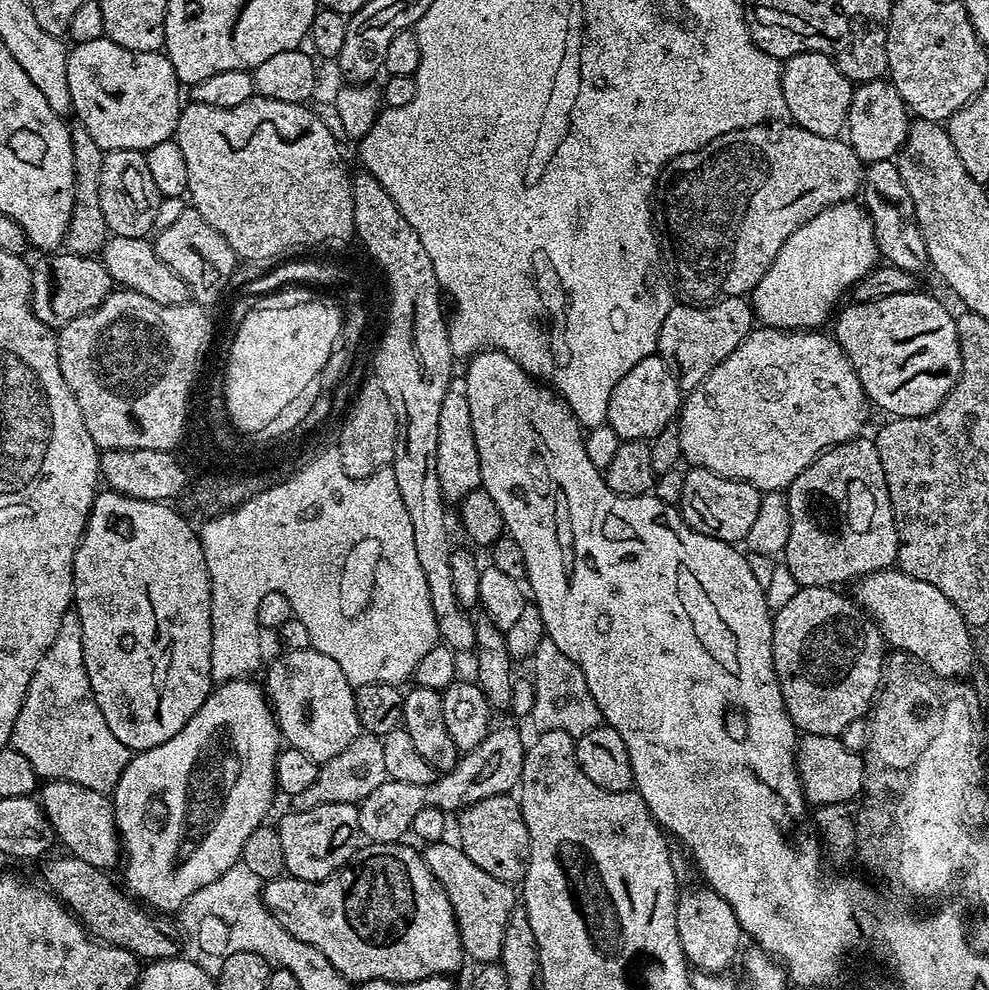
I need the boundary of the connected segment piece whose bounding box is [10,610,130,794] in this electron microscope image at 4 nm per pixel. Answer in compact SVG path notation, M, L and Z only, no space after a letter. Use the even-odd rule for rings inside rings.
M75 610L68 611L62 618L58 638L54 638L50 650L46 650L42 662L38 662L30 678L22 710L14 722L10 744L18 750L18 754L23 754L30 761L37 777L45 781L65 780L78 786L86 786L86 790L98 790L108 794L115 789L118 778L122 778L122 770L126 770L130 749L122 746L118 738L114 738L110 726L106 726L106 718L102 718L102 710L98 710L98 702L92 693L82 654L82 622Z

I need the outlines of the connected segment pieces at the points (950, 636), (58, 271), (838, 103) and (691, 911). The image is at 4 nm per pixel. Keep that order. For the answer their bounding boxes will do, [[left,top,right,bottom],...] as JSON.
[[854,567,972,678],[31,250,114,330],[780,52,854,138],[676,886,742,972]]

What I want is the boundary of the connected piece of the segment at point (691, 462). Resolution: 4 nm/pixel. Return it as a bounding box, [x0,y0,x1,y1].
[678,327,866,493]

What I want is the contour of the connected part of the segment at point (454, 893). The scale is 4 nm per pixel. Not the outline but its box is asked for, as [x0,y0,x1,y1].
[422,842,518,965]

